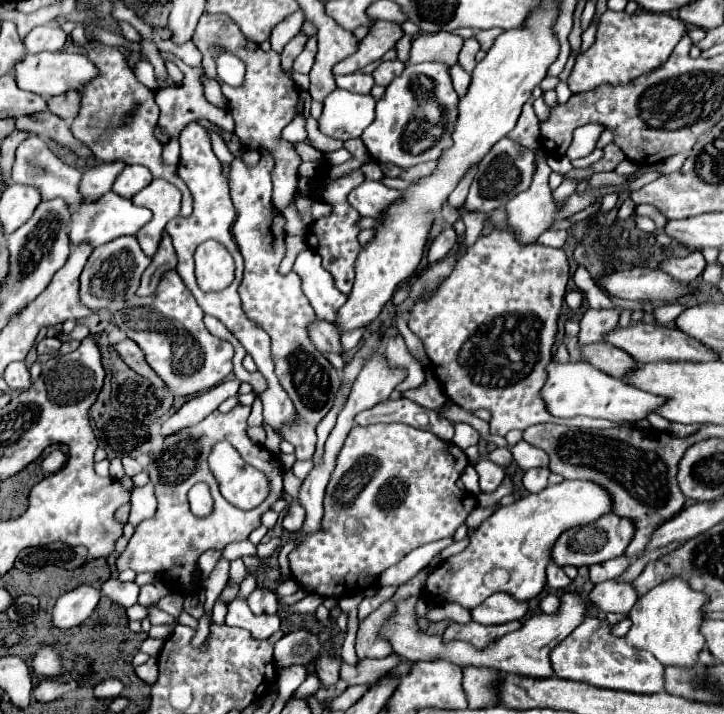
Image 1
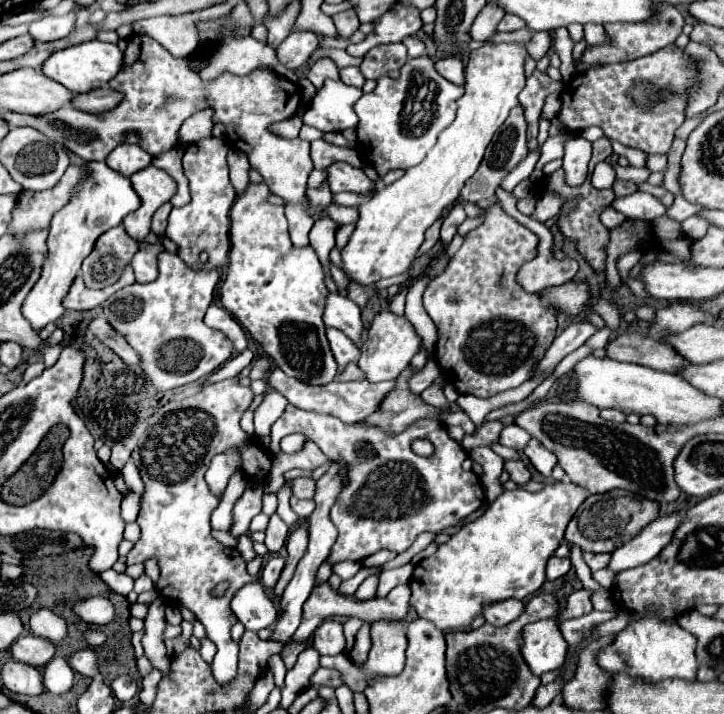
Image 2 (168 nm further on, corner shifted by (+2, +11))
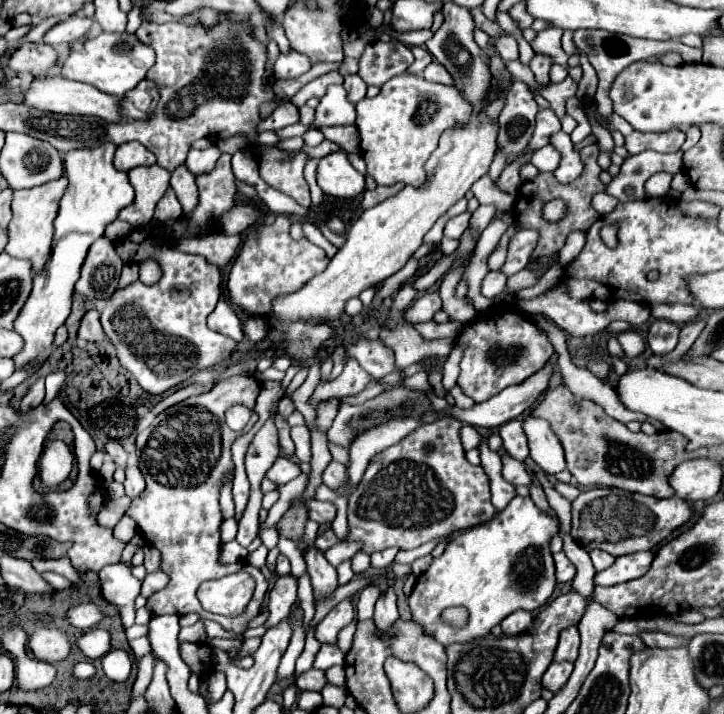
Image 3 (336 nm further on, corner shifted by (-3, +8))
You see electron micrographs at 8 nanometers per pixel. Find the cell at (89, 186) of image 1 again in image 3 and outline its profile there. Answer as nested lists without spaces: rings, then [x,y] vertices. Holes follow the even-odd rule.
[[[60,177],[56,181],[50,181],[46,185],[40,187],[32,187],[32,189],[22,189],[22,191],[14,191],[14,201],[12,201],[12,221],[8,225],[8,245],[6,245],[6,253],[10,253],[12,257],[18,259],[30,259],[32,261],[32,269],[38,271],[44,263],[44,259],[50,253],[52,247],[52,221],[56,217],[56,209],[60,199],[64,197],[64,191],[68,187],[68,177]]]

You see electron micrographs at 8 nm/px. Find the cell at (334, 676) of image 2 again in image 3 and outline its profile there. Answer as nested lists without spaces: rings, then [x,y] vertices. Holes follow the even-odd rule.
[[[310,669],[298,677],[300,691],[322,691],[326,687],[326,683],[328,683],[326,673],[318,671],[318,669]]]

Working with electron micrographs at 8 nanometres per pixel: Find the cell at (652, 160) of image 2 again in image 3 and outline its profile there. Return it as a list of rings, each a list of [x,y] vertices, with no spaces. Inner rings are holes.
[[[656,173],[656,175],[652,175],[646,181],[646,193],[648,193],[648,197],[652,197],[652,199],[664,197],[668,193],[668,189],[670,189],[670,181],[672,181],[670,173]]]

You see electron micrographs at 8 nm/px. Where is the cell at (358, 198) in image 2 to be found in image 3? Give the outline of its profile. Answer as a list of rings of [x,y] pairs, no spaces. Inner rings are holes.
[[[402,73],[384,83],[376,97],[364,97],[356,103],[356,111],[362,157],[374,181],[378,185],[394,185],[402,181],[420,187],[426,181],[424,163],[436,151],[440,135],[456,123],[466,123],[472,115],[472,105],[468,105],[456,87],[426,81],[420,75]]]

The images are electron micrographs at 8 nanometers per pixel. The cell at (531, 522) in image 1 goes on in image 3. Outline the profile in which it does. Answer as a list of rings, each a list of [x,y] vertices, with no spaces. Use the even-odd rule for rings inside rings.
[[[514,497],[504,511],[496,513],[492,521],[456,533],[450,539],[446,551],[440,557],[436,557],[428,567],[428,571],[424,571],[418,577],[412,595],[408,599],[408,605],[412,609],[412,619],[424,625],[424,629],[430,635],[434,635],[442,645],[452,645],[452,643],[466,643],[490,633],[494,625],[498,625],[504,617],[508,617],[516,609],[536,611],[550,599],[556,587],[554,559],[550,551],[550,539],[554,535],[558,535],[558,517],[540,511],[530,497]],[[454,605],[462,605],[470,613],[468,625],[464,629],[454,629],[440,621],[440,613],[446,607],[454,607]]]

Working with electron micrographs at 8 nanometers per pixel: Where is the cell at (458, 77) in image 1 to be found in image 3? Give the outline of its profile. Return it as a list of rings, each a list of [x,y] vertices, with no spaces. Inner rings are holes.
[[[430,63],[424,69],[424,79],[434,81],[434,83],[442,83],[442,85],[452,85],[452,75],[448,75],[448,71],[440,65],[440,63]]]

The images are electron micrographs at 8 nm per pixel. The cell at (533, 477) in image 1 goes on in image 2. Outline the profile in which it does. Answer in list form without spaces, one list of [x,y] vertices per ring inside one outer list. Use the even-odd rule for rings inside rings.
[[[531,438],[529,444],[525,446],[525,454],[531,460],[531,464],[543,474],[543,476],[551,476],[551,470],[557,464],[557,456],[553,452],[549,452],[539,440]]]

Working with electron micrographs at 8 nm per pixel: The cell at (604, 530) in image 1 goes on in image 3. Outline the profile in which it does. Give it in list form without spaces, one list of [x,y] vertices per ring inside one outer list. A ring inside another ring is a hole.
[[[596,487],[582,491],[572,503],[572,539],[586,551],[602,549],[614,557],[646,551],[660,545],[674,529],[686,523],[692,515],[690,505],[684,499],[656,499],[640,493],[628,493],[620,489]]]

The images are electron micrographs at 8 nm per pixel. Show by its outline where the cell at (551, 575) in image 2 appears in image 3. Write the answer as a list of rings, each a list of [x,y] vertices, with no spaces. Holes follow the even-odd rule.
[[[554,553],[554,563],[556,563],[556,581],[558,583],[566,583],[574,579],[576,567],[568,561],[568,557],[564,553]]]

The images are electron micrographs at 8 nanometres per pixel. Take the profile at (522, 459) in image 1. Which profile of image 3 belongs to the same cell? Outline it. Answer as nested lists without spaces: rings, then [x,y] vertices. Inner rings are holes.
[[[514,419],[500,427],[500,437],[504,441],[504,449],[518,461],[524,461],[528,457],[528,441],[522,429],[522,421]]]

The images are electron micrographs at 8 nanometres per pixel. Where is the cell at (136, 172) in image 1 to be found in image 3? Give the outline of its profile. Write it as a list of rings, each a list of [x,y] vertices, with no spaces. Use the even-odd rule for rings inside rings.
[[[124,143],[116,149],[116,155],[114,155],[114,165],[120,169],[120,171],[130,171],[134,167],[140,167],[140,165],[154,165],[156,163],[156,157],[152,151],[148,151],[144,145],[140,143]]]

